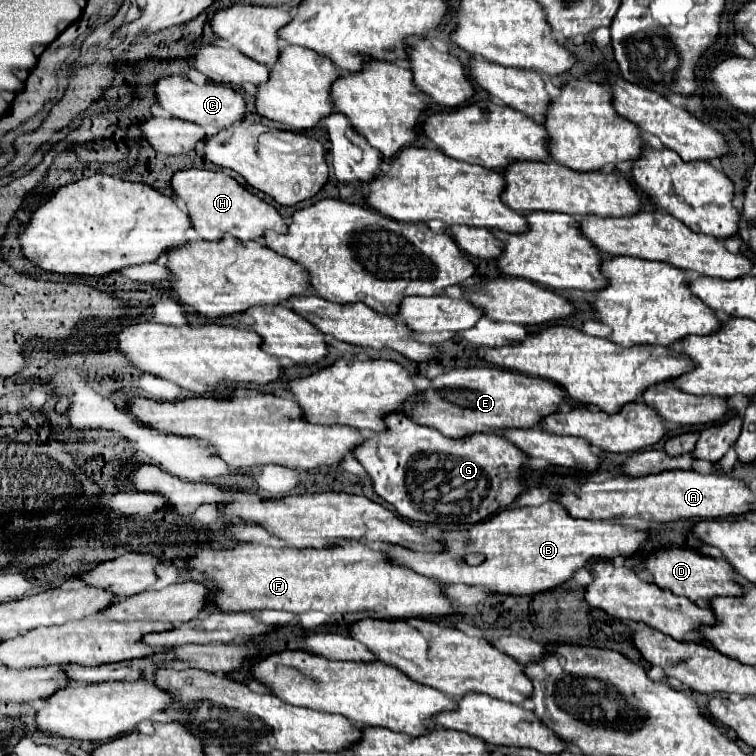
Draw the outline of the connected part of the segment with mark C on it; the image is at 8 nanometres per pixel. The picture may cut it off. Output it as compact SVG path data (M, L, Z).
M167 77L163 81L159 81L155 85L155 97L157 103L169 111L173 117L197 123L205 129L211 131L221 131L231 127L237 121L243 121L245 117L245 99L239 93L239 89L231 89L227 85L215 85L215 83L207 83L207 85L197 85L189 79L181 79L181 77Z

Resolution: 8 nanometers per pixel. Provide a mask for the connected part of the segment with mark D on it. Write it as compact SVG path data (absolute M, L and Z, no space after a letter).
M663 549L647 557L645 569L655 577L655 583L663 589L669 589L673 595L687 597L691 601L709 601L711 597L731 595L741 597L743 589L735 577L735 569L725 559L711 559L691 549Z

